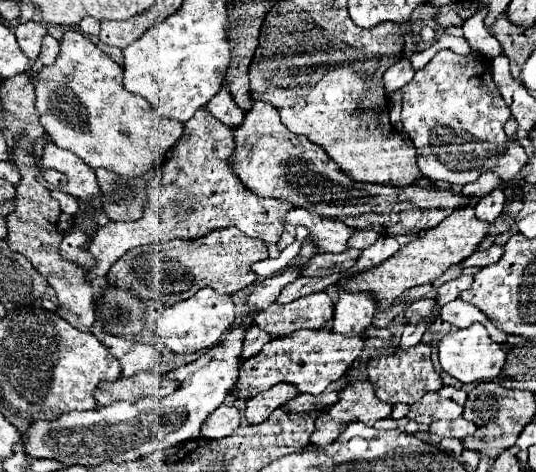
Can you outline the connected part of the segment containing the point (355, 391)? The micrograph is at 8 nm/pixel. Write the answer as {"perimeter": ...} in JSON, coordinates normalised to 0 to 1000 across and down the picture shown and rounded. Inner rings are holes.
{"perimeter":[[[655,807],[644,824],[636,824],[632,850],[606,875],[599,875],[588,896],[580,943],[606,947],[659,892],[674,892],[681,900],[696,900],[707,888],[729,879],[729,862],[711,854],[700,841],[696,816],[688,807]]]}

